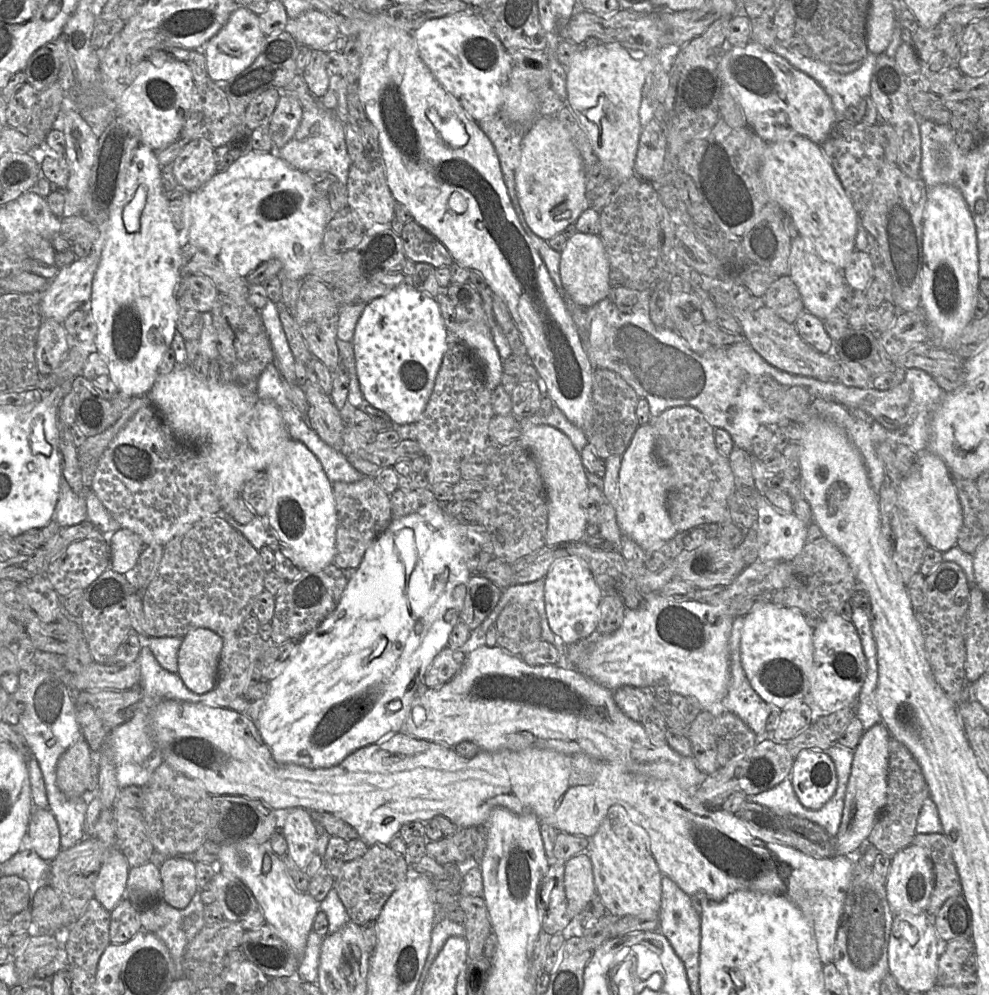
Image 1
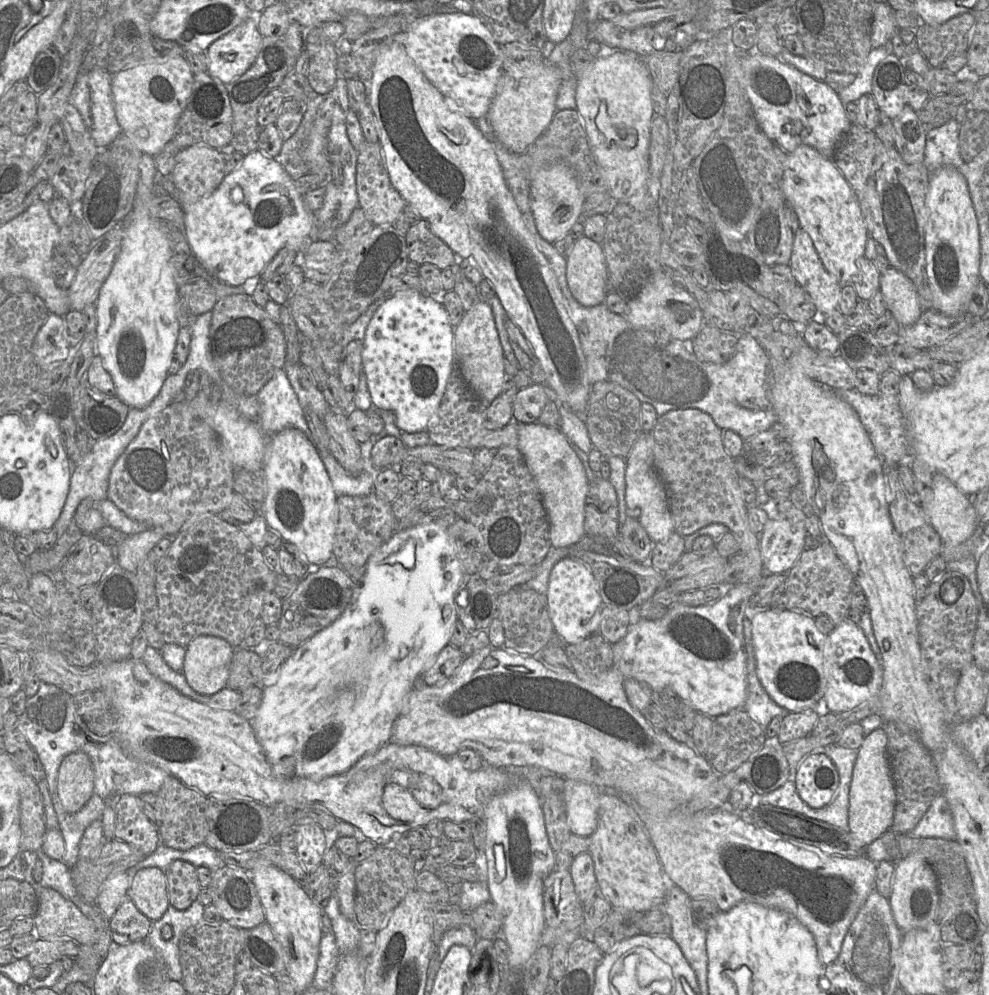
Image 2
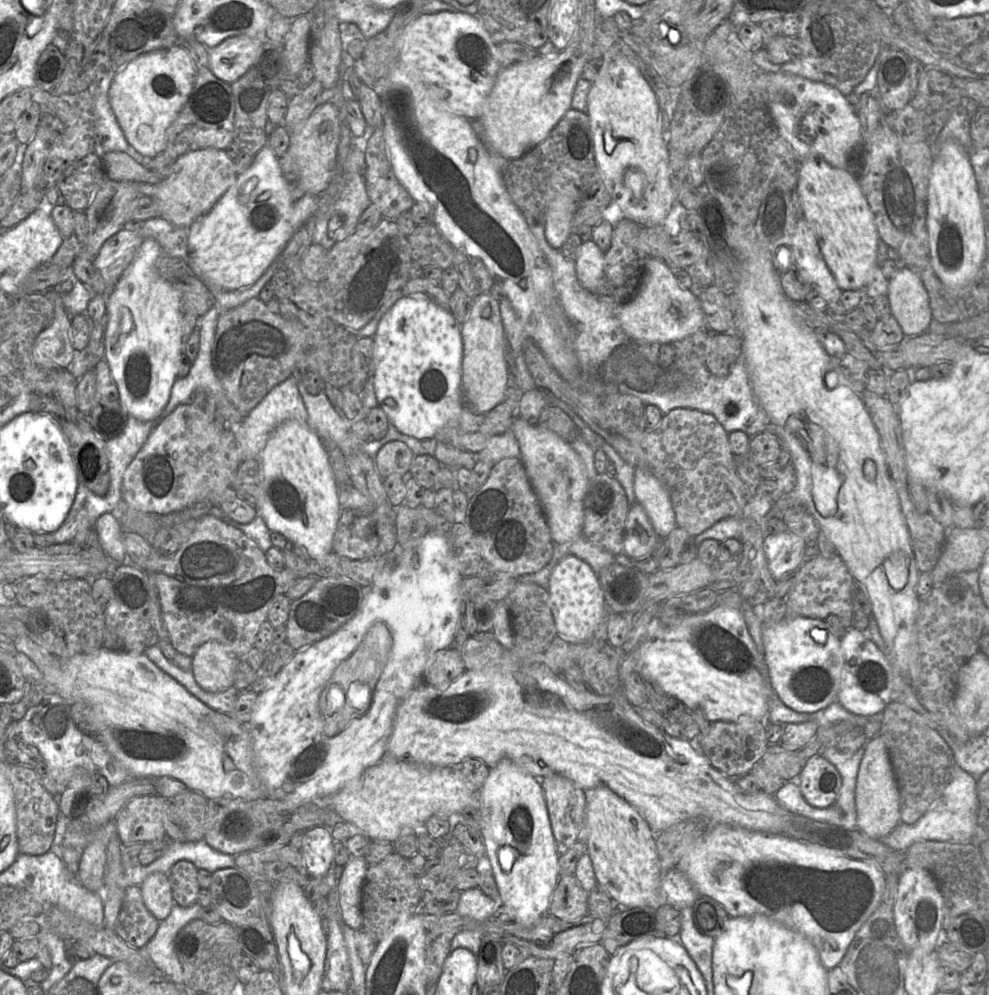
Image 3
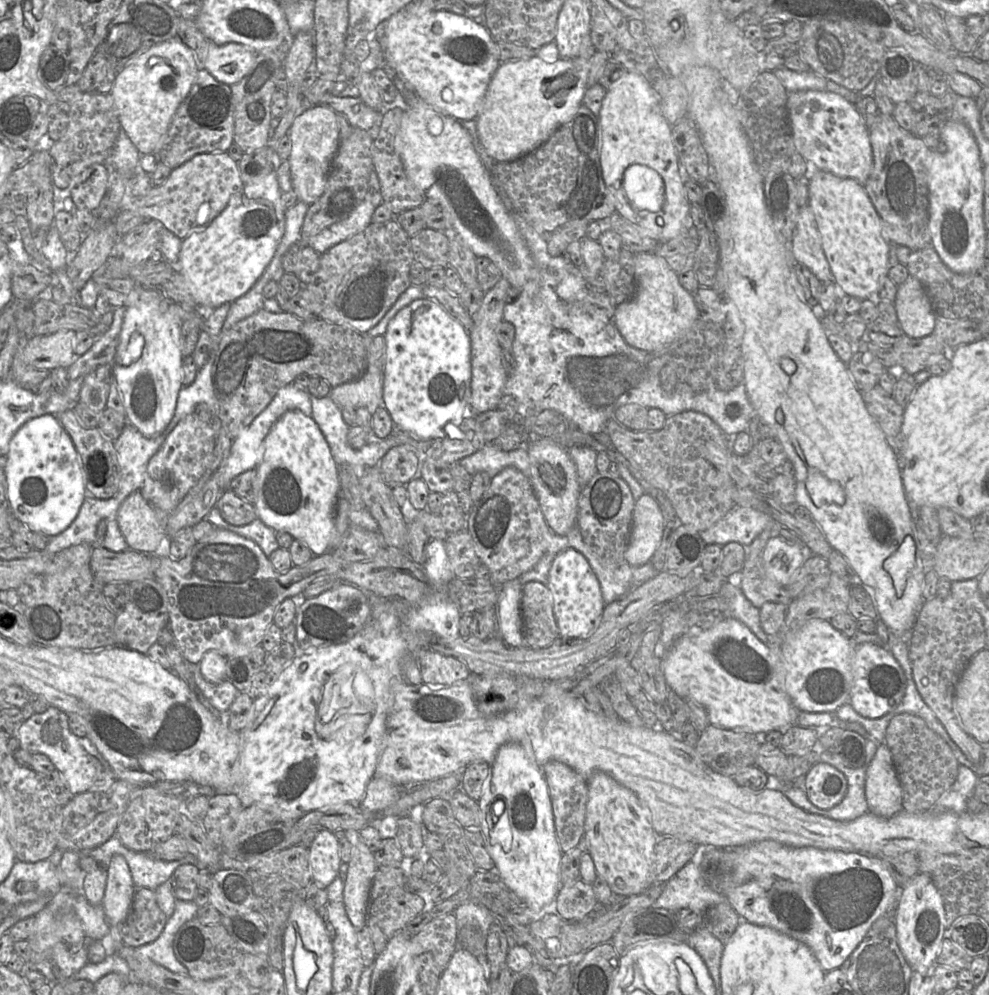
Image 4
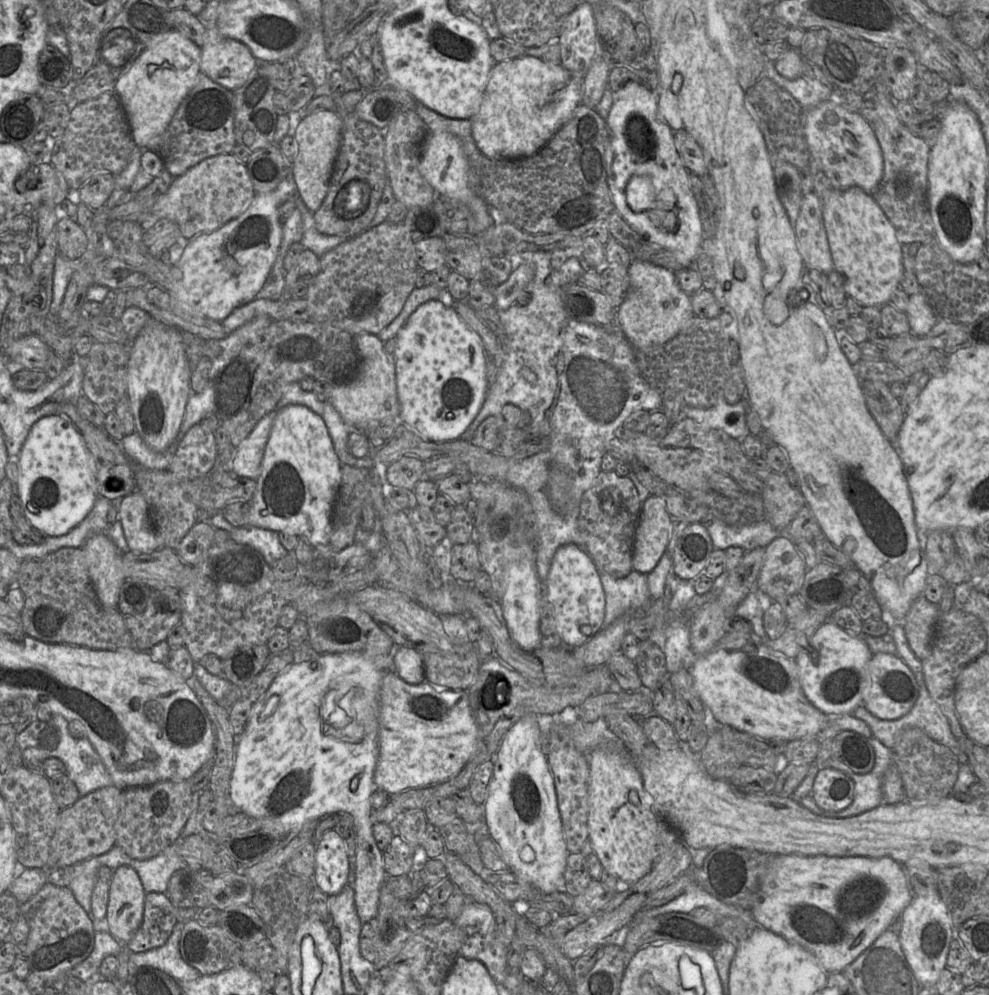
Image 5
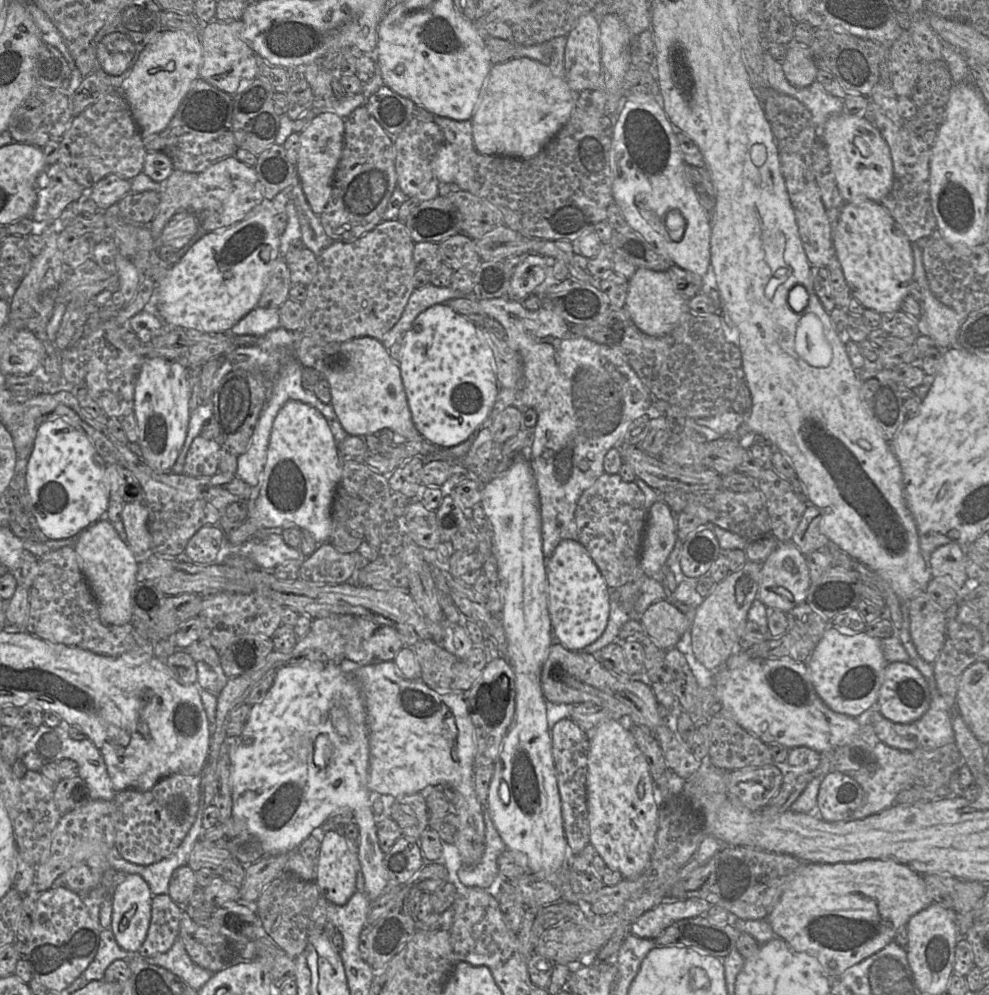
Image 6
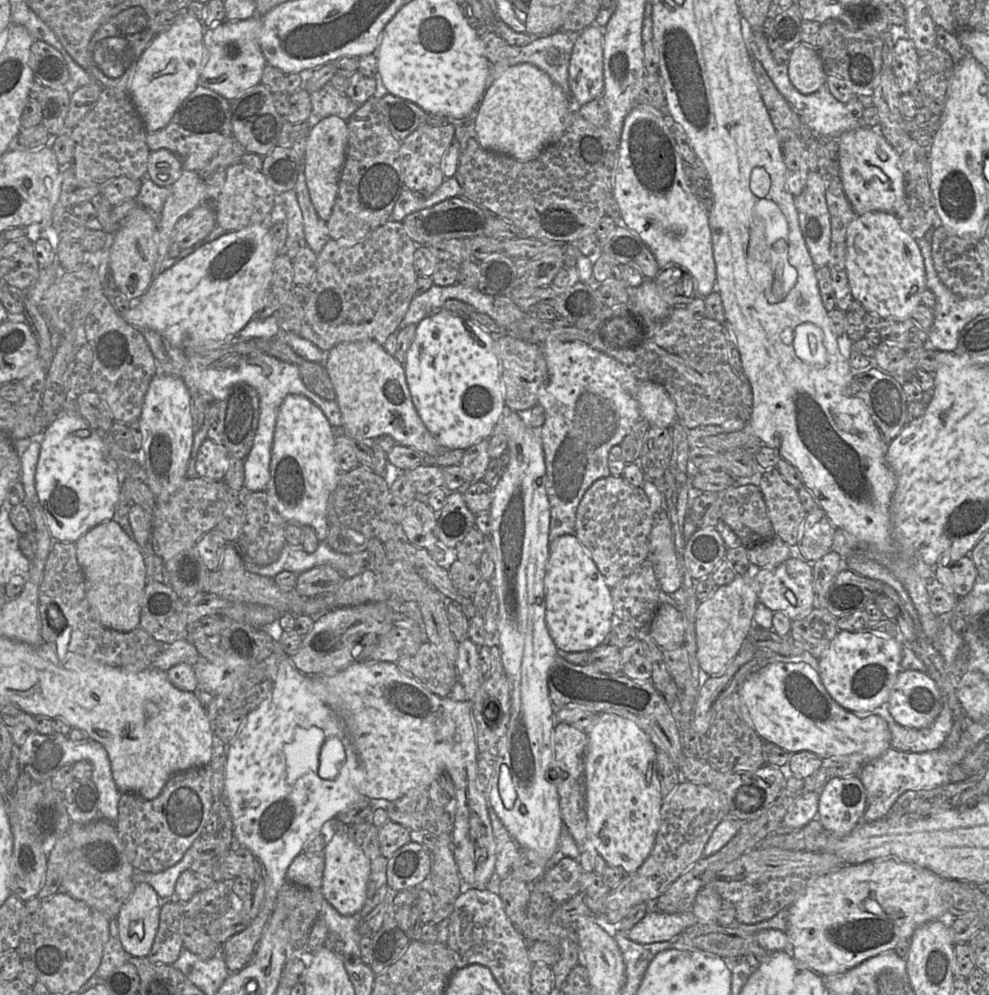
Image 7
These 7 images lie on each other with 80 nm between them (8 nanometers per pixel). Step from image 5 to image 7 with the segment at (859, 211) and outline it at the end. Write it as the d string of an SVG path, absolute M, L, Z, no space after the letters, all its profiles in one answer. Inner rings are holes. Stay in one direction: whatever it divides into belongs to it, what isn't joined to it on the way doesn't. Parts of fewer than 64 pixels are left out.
M873 211L855 216L846 235L846 271L853 299L861 303L867 313L882 320L911 319L921 304L922 293L928 289L924 259L917 241L902 228L894 213Z

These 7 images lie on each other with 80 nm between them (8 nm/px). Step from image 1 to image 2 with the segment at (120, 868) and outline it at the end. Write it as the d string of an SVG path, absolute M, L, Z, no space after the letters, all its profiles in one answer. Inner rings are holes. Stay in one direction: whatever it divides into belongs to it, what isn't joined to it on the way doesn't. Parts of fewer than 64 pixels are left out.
M127 871L111 875L102 885L96 899L97 908L104 917L110 920L121 905L129 891Z

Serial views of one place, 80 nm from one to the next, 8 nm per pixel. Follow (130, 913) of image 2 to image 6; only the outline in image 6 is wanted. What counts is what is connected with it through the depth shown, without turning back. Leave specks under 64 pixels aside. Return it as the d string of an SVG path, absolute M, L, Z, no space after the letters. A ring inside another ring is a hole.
M168 894L155 895L152 899L151 922L147 936L138 953L144 958L165 953L179 937L180 925L186 912Z

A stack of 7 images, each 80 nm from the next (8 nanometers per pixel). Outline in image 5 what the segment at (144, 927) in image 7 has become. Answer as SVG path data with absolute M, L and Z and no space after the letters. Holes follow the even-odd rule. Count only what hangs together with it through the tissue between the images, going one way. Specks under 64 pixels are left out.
M122 865L115 869L109 888L109 902L107 910L107 922L111 935L127 944L143 921L146 891L138 873L128 865Z

